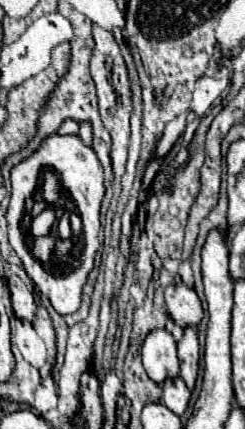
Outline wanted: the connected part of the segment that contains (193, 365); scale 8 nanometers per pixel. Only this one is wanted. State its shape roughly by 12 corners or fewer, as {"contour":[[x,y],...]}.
{"contour":[[193,326],[179,340],[179,376],[193,390],[199,372],[199,342]]}

